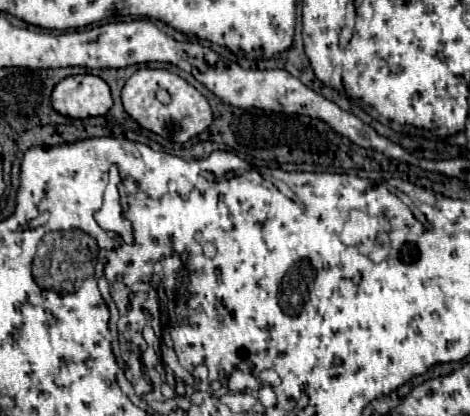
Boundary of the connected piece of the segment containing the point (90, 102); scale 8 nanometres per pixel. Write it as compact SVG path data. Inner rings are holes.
M71 75L59 81L51 93L51 105L55 111L67 117L83 119L105 115L111 105L109 85L95 75Z

